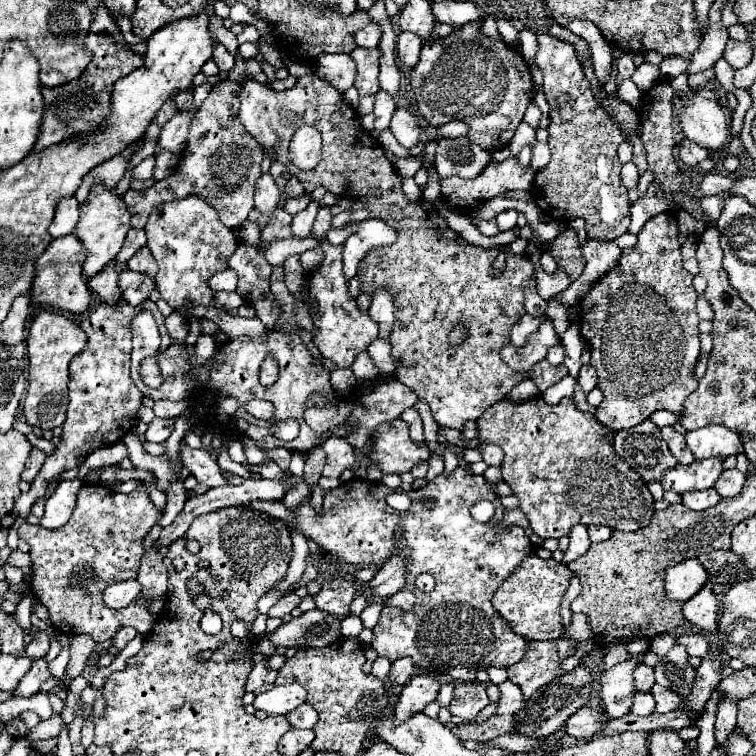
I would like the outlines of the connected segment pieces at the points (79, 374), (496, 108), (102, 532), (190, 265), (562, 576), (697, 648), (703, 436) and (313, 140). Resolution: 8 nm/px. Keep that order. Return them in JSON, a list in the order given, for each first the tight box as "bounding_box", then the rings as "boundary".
[{"bounding_box":[12,299,172,517],"boundary":[[[120,299],[116,305],[100,303],[88,315],[88,319],[80,323],[84,333],[88,335],[88,341],[86,341],[86,347],[70,363],[70,383],[68,383],[70,403],[66,411],[66,421],[62,425],[60,443],[56,445],[54,453],[46,457],[30,491],[22,493],[16,499],[16,505],[12,511],[14,517],[22,517],[30,513],[32,501],[36,501],[38,497],[44,497],[50,481],[56,479],[60,473],[78,467],[78,461],[82,455],[88,455],[100,447],[110,447],[122,441],[126,433],[134,431],[138,421],[136,415],[144,405],[142,403],[144,395],[138,391],[138,387],[130,379],[130,323],[142,311],[150,311],[154,315],[162,335],[162,351],[168,349],[172,339],[164,327],[164,317],[160,315],[156,303],[152,303],[150,299],[138,307],[128,305],[124,299]]]},{"bounding_box":[410,23,534,151],"boundary":[[[480,23],[462,25],[458,31],[450,33],[444,39],[424,43],[420,51],[420,61],[410,73],[410,83],[412,83],[418,113],[432,127],[440,127],[450,121],[462,121],[470,129],[468,139],[474,145],[480,145],[482,149],[488,149],[488,151],[502,149],[510,143],[516,127],[524,117],[526,107],[534,99],[534,83],[532,83],[530,67],[524,61],[524,57],[516,49],[506,45],[502,39],[490,41],[488,37],[484,37],[480,33]]]},{"bounding_box":[18,483,160,643],"boundary":[[[98,483],[82,485],[78,491],[78,501],[72,511],[70,521],[56,531],[42,529],[38,525],[20,525],[18,535],[28,541],[30,545],[30,555],[34,563],[34,577],[30,583],[34,599],[44,603],[50,613],[50,621],[54,625],[54,631],[64,633],[64,635],[80,635],[80,633],[90,633],[96,643],[102,643],[106,639],[112,639],[114,633],[126,625],[134,627],[140,635],[148,637],[154,627],[154,617],[146,611],[146,608],[137,597],[124,611],[110,611],[104,601],[102,593],[108,585],[124,579],[134,579],[138,575],[138,565],[144,553],[142,547],[142,537],[150,531],[150,527],[158,521],[160,513],[148,499],[148,495],[142,489],[134,489],[132,493],[116,493],[112,489],[106,489]]]},{"bounding_box":[146,197,238,319],"boundary":[[[200,197],[172,201],[170,205],[154,209],[146,225],[146,235],[148,247],[158,263],[156,289],[172,311],[182,311],[186,319],[192,319],[186,313],[188,305],[214,307],[216,291],[210,289],[208,279],[214,273],[228,269],[228,261],[238,247],[234,233],[220,223],[216,211],[210,209],[210,205],[206,205]]]},{"bounding_box":[492,555,572,641],"boundary":[[[528,555],[522,565],[516,569],[514,577],[506,581],[492,599],[492,607],[508,621],[514,633],[524,637],[526,641],[552,641],[562,633],[560,625],[560,601],[568,589],[572,571],[564,563],[556,563],[554,559],[540,559],[536,555]]]},{"bounding_box":[678,635,710,657],"boundary":[[[680,635],[678,643],[686,647],[688,655],[696,655],[696,657],[706,657],[710,651],[710,643],[704,635]]]},{"bounding_box":[686,427,744,459],"boundary":[[[702,427],[698,431],[688,431],[686,445],[696,459],[706,459],[712,455],[730,457],[744,451],[738,433],[726,427]]]},{"bounding_box":[290,125,322,169],"boundary":[[[302,125],[290,139],[290,159],[300,169],[312,169],[312,165],[320,161],[320,147],[322,137],[318,129]]]}]

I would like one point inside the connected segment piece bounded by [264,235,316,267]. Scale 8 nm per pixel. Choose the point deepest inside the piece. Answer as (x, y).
(279, 250)

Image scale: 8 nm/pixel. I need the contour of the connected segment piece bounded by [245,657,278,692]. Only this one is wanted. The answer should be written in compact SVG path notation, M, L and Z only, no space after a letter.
M270 657L263 659L253 667L248 676L245 688L247 692L254 692L264 684L272 684L276 680L278 671L267 671L265 667L266 663L268 663L268 659L270 659Z

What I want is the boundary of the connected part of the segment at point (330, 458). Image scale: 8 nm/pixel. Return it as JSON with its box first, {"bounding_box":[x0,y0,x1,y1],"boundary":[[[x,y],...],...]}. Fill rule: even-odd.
{"bounding_box":[321,439,356,477],"boundary":[[[326,439],[321,445],[326,453],[326,465],[322,469],[322,475],[328,477],[340,477],[344,469],[350,469],[356,462],[356,455],[351,445],[344,439]]]}

